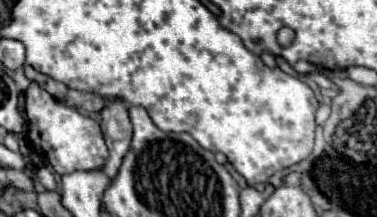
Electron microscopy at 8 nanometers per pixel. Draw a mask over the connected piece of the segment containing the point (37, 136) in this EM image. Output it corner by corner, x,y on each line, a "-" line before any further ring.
30,83
26,91
26,115
30,119
30,147
36,151
40,149
42,155
46,155
46,161
60,175
66,175
76,167
102,167
104,159
108,159
108,149
104,147
104,139
100,139
100,125
94,119
80,115
76,109
56,101
36,83

